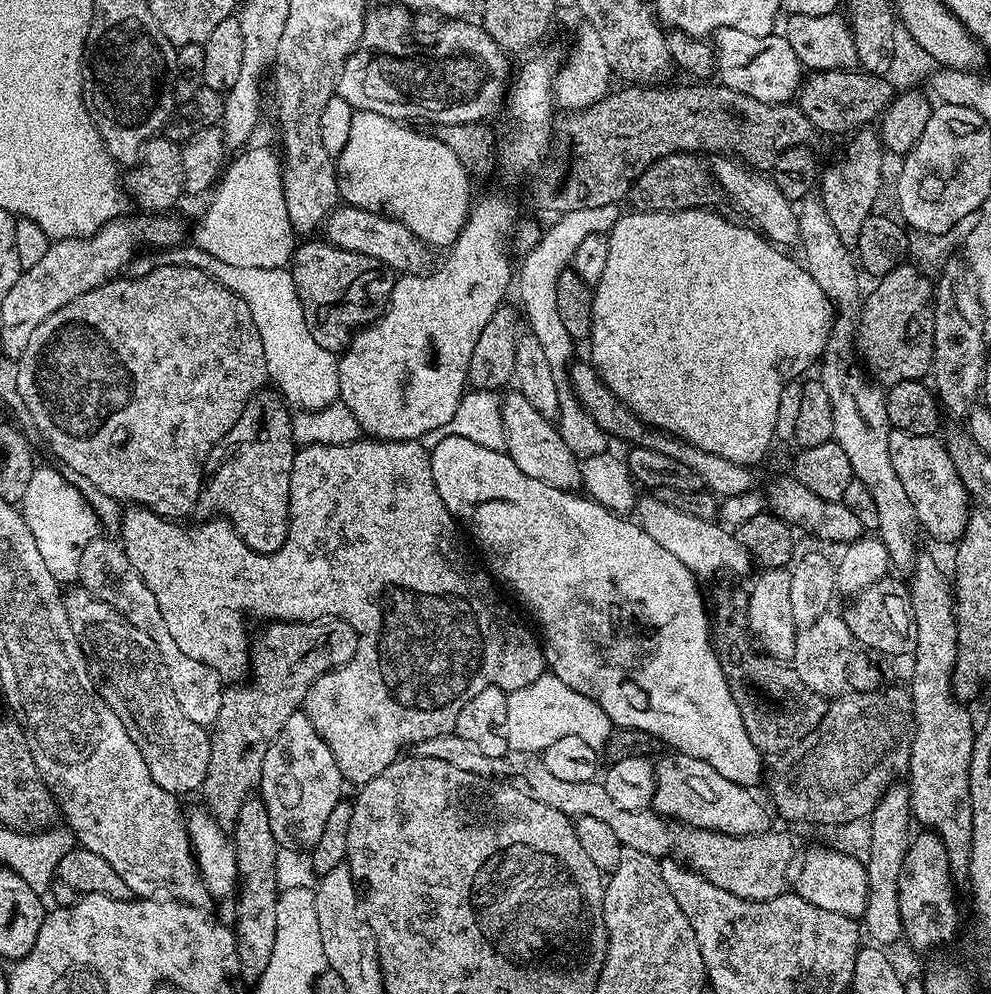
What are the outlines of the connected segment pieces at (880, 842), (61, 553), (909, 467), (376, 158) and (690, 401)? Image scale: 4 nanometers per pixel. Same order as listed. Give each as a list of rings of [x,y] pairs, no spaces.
[[[899,784],[889,787],[868,817],[870,823],[869,854],[866,855],[867,906],[862,917],[865,935],[873,939],[875,945],[888,948],[903,937],[901,912],[898,906],[898,876],[906,850],[911,844],[912,815],[907,787]]]
[[[59,467],[56,468],[35,468],[18,507],[24,514],[26,526],[30,526],[30,534],[34,534],[34,542],[38,542],[38,550],[42,550],[42,558],[46,558],[50,574],[57,578],[75,577],[80,570],[82,550],[97,539],[100,520],[91,502],[67,480],[69,477]]]
[[[892,430],[888,438],[890,464],[910,498],[910,506],[914,506],[917,525],[934,539],[955,545],[966,530],[970,497],[958,478],[958,470],[954,470],[954,462],[950,462],[950,454],[935,435],[919,436]]]
[[[354,111],[354,120],[350,122],[350,139],[346,141],[342,154],[335,157],[340,200],[353,208],[383,210],[392,219],[406,225],[425,245],[451,246],[464,228],[474,203],[472,184],[468,181],[470,173],[462,166],[458,154],[450,150],[450,146],[436,139],[435,135],[423,136],[412,128],[415,127],[382,114]]]
[[[691,208],[690,210],[682,210],[681,212],[638,212],[635,210],[621,215],[616,221],[616,225],[611,232],[607,233],[608,249],[610,255],[606,257],[606,271],[603,272],[602,278],[594,286],[592,294],[592,334],[590,337],[590,345],[592,344],[592,357],[590,363],[595,368],[596,373],[600,376],[605,386],[609,388],[628,409],[639,418],[645,420],[653,428],[660,429],[661,432],[668,432],[671,436],[676,436],[680,440],[690,442],[694,446],[698,446],[702,450],[706,450],[710,454],[718,454],[718,458],[730,458],[730,462],[738,462],[749,466],[756,466],[756,463],[763,458],[768,452],[768,447],[774,444],[776,431],[774,430],[774,418],[778,418],[778,398],[782,398],[782,390],[786,390],[786,386],[793,383],[797,378],[803,377],[808,367],[815,365],[817,361],[824,355],[824,347],[828,344],[828,335],[832,333],[832,321],[834,319],[834,305],[831,300],[825,300],[822,294],[822,286],[818,286],[814,282],[814,278],[810,278],[810,274],[804,268],[803,263],[799,259],[791,260],[787,256],[787,251],[781,250],[770,240],[765,240],[759,231],[753,230],[751,227],[743,228],[740,224],[735,224],[732,220],[727,220],[724,216],[719,216],[716,210],[707,208]]]

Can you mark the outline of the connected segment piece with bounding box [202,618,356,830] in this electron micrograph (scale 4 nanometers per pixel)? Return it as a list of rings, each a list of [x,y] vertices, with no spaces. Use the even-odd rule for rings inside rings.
[[[325,618],[303,622],[272,622],[261,628],[264,629],[260,637],[257,640],[255,637],[250,644],[250,679],[224,688],[218,718],[210,728],[210,764],[206,766],[202,789],[203,807],[225,830],[235,825],[238,810],[242,810],[242,802],[246,802],[257,791],[266,750],[270,750],[274,738],[278,738],[282,726],[286,726],[290,719],[290,714],[301,711],[310,686],[322,674],[350,663],[356,653],[356,631],[345,620]]]

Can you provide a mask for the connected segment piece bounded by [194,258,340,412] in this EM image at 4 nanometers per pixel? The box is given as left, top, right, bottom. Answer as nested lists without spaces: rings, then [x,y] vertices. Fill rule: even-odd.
[[[211,258],[196,260],[194,267],[210,274],[222,286],[226,286],[238,298],[250,306],[258,334],[262,338],[262,350],[266,350],[268,379],[280,395],[300,410],[317,412],[340,400],[338,386],[338,356],[330,350],[322,350],[306,326],[306,314],[302,314],[302,302],[298,302],[298,290],[287,267],[251,268],[230,266],[230,262],[218,262]]]

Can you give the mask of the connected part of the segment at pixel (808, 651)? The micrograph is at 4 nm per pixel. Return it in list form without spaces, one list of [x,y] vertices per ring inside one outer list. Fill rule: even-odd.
[[[829,610],[818,618],[816,624],[799,629],[796,645],[790,657],[790,667],[796,679],[810,690],[825,698],[835,698],[845,691],[848,683],[848,667],[854,659],[854,641],[850,626],[846,626],[843,615]]]

